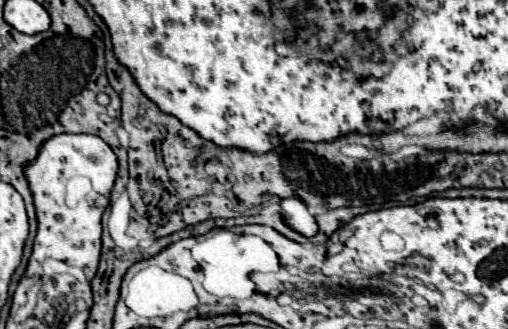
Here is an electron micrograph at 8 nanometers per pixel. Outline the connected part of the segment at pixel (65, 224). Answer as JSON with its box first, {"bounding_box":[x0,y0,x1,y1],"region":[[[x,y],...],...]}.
{"bounding_box":[24,134,118,279],"region":[[[58,134],[42,144],[40,154],[24,172],[26,172],[28,184],[34,196],[34,206],[36,206],[36,216],[38,216],[38,234],[36,234],[27,265],[28,272],[32,268],[41,266],[42,274],[50,277],[62,273],[71,275],[72,264],[84,270],[86,279],[94,278],[98,262],[100,262],[100,236],[102,236],[100,218],[110,202],[110,190],[118,174],[118,160],[112,148],[102,138],[92,136],[92,134]]]}

